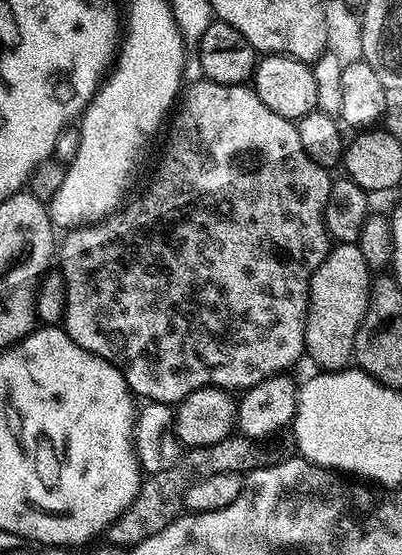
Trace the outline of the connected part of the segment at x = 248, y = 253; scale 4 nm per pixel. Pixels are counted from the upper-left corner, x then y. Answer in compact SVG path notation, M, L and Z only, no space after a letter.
M206 78L201 82L189 83L172 116L172 123L165 152L161 155L161 164L157 167L157 176L146 189L145 196L135 200L133 204L130 202L124 209L94 226L66 230L65 240L62 243L60 240L59 243L59 270L67 285L63 330L69 334L71 341L87 349L87 353L95 353L116 365L134 396L141 398L142 395L142 400L150 403L176 405L195 393L195 389L254 387L272 375L288 372L288 367L305 355L305 314L309 304L309 282L315 269L319 269L319 265L327 257L331 246L323 217L331 175L326 168L307 157L307 149L303 149L303 144L299 141L296 122L279 117L279 113L267 109L267 105L259 101L256 91L249 85L223 85Z

